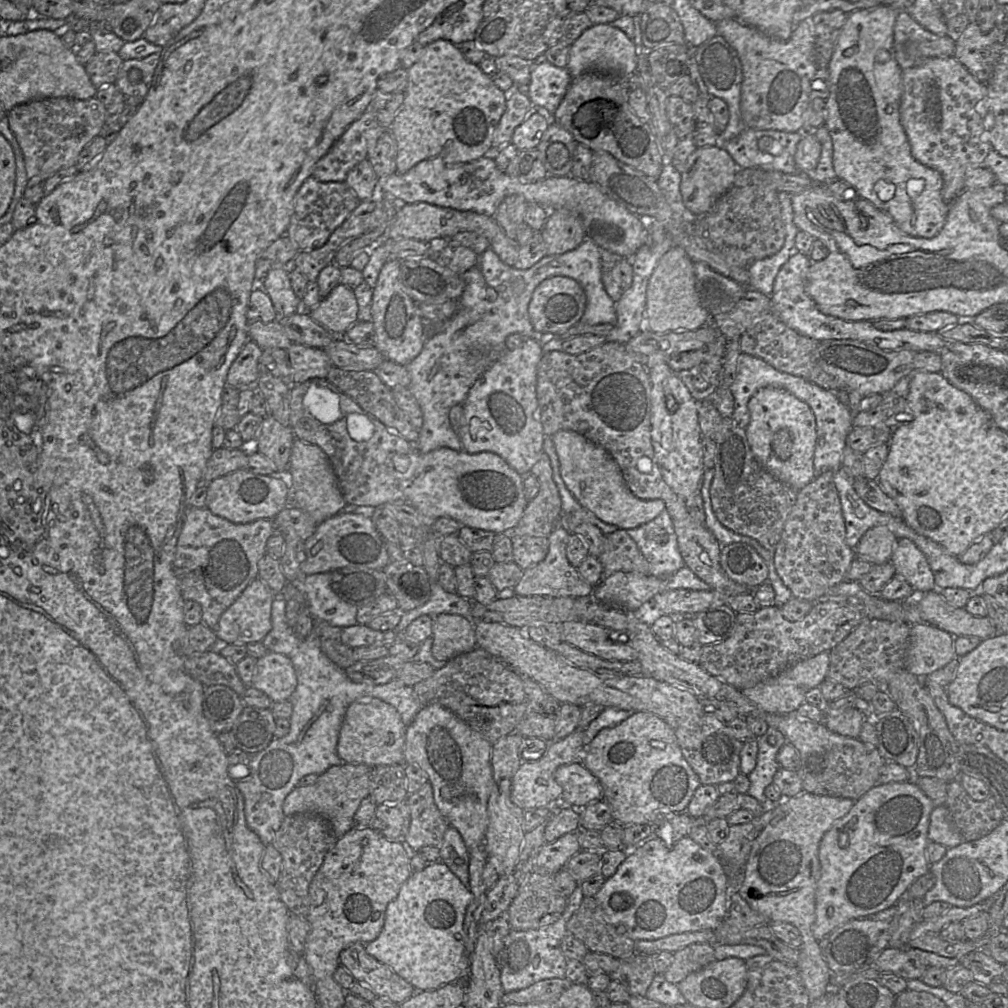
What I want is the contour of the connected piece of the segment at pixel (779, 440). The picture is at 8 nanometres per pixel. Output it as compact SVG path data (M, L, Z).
M765 387L750 398L748 409L750 421L745 430L758 462L777 479L796 490L805 487L815 478L813 459L817 436L811 408L787 390Z

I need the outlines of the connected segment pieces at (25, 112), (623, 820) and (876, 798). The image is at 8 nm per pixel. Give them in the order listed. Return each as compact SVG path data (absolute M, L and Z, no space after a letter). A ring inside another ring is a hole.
M95 96L86 100L46 98L13 107L7 119L23 154L28 179L39 178L43 182L61 168L75 165L83 148L100 135L105 112L105 105Z
M635 712L629 718L614 727L602 729L592 740L589 746L586 746L586 752L582 750L580 762L593 773L600 781L603 788L603 799L610 805L613 820L621 823L623 826L632 824L650 824L653 826L663 825L661 818L668 813L684 812L690 803L695 790L701 785L699 777L689 765L681 748L678 744L674 730L659 716L650 712Z
M890 782L872 787L855 800L844 817L833 823L819 844L820 877L815 898L816 919L812 927L817 941L850 920L866 918L895 905L910 885L930 870L926 847L933 809L932 801L916 784Z

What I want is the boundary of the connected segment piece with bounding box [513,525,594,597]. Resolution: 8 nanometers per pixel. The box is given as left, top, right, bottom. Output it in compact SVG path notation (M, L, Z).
M557 525L548 536L549 551L545 559L537 565L524 570L523 576L513 588L518 596L550 596L550 597L588 597L594 587L586 582L578 569L571 565L567 558L566 547L571 533L562 525Z

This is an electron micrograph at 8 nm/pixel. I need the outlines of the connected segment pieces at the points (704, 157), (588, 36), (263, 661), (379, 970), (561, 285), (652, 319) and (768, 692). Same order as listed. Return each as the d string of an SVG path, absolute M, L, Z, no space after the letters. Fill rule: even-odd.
M720 146L697 147L679 172L680 192L685 207L695 216L706 214L731 187L738 169L730 154Z
M596 24L585 30L569 47L568 69L572 78L584 72L594 71L627 77L637 68L638 48L627 35L611 24Z
M267 652L257 659L252 686L262 691L270 700L289 700L297 686L294 665L281 653Z
M356 942L341 951L339 956L340 965L349 971L355 981L369 987L376 997L388 998L399 1005L412 997L415 992L414 986L398 976L388 965L379 962L367 954L364 945Z
M553 276L542 281L533 291L528 315L537 335L560 336L580 321L585 304L585 293L576 280L565 276Z
M679 246L671 247L657 262L647 284L645 306L645 328L655 333L676 330L696 330L710 323L709 312L701 306L695 290L694 261Z
M824 651L806 660L797 662L775 677L741 691L765 713L787 714L795 712L805 703L806 693L812 688L819 687L826 680L829 663L829 652Z

